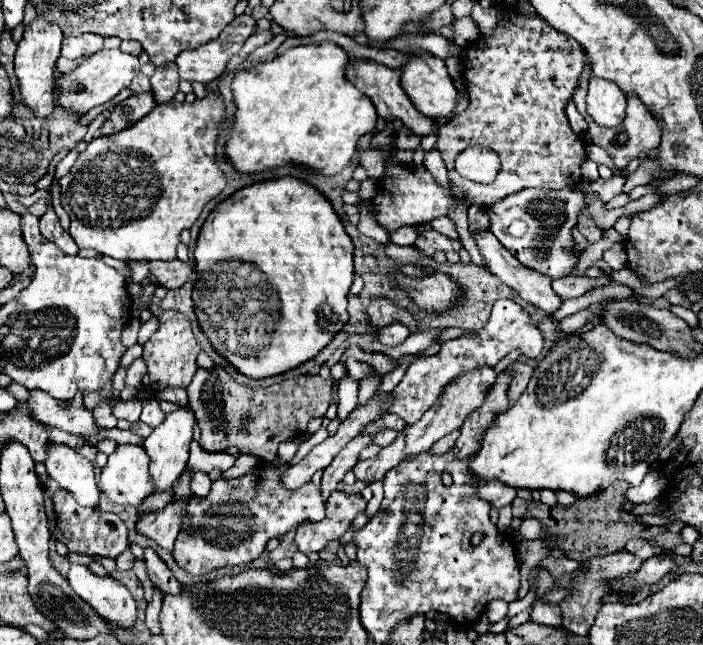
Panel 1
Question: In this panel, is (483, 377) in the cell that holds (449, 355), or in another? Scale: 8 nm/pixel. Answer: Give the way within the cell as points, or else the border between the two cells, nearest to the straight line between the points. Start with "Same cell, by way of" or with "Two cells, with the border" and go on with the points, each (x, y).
Two cells, with the border (447, 387), (449, 383), (452, 383), (455, 379), (459, 379), (461, 375), (465, 375), (467, 371), (475, 371), (477, 367), (481, 366), (494, 367)

